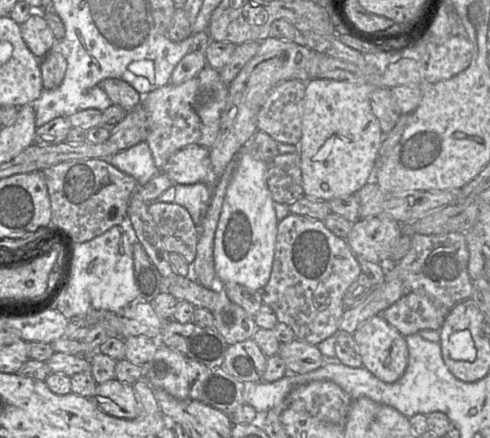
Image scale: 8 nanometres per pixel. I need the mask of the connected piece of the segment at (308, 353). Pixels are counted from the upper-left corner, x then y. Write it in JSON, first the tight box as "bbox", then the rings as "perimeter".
{"bbox":[277,338,325,373],"perimeter":[[[295,338],[290,343],[282,343],[277,353],[284,361],[288,373],[308,373],[320,368],[325,360],[315,345]]]}

